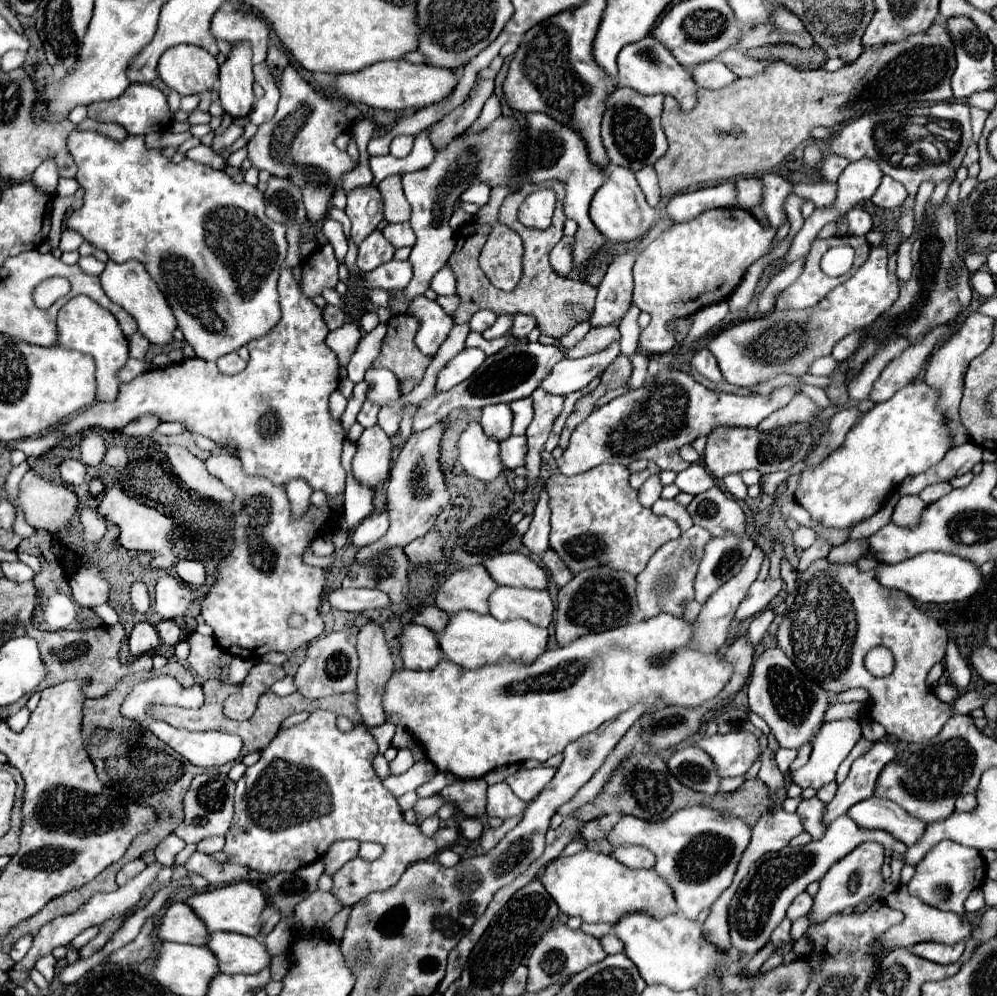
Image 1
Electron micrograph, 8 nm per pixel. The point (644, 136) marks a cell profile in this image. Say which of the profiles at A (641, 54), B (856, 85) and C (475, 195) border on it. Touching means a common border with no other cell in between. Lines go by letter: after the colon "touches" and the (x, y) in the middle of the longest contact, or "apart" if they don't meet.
A: touches (640, 92)
B: touches (663, 132)
C: apart

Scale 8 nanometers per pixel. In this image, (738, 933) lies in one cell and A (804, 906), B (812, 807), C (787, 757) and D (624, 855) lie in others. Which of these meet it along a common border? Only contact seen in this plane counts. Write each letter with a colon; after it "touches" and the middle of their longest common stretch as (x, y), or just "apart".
A: touches (791, 902)
B: touches (823, 835)
C: apart
D: apart

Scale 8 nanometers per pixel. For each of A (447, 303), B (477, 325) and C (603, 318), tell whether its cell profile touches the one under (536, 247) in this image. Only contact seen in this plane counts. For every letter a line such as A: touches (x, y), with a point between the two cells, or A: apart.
A: touches (458, 304)
B: touches (480, 310)
C: touches (594, 299)

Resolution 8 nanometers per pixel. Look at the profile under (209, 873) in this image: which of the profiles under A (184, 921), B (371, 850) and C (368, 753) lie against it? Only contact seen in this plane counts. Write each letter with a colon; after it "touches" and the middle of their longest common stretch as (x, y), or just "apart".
A: apart
B: apart
C: touches (240, 864)

